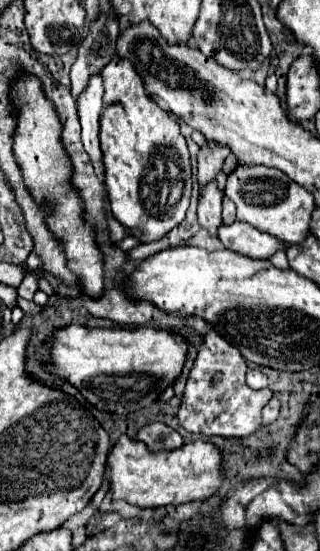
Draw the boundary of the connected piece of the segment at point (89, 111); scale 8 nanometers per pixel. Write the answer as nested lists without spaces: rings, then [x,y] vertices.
[[[96,75],[96,79],[88,83],[88,91],[84,91],[84,97],[78,99],[82,143],[84,143],[86,153],[90,155],[92,165],[102,163],[102,151],[100,151],[100,139],[98,139],[98,119],[100,119],[100,111],[104,109],[102,93],[104,93],[102,79],[100,75]]]

